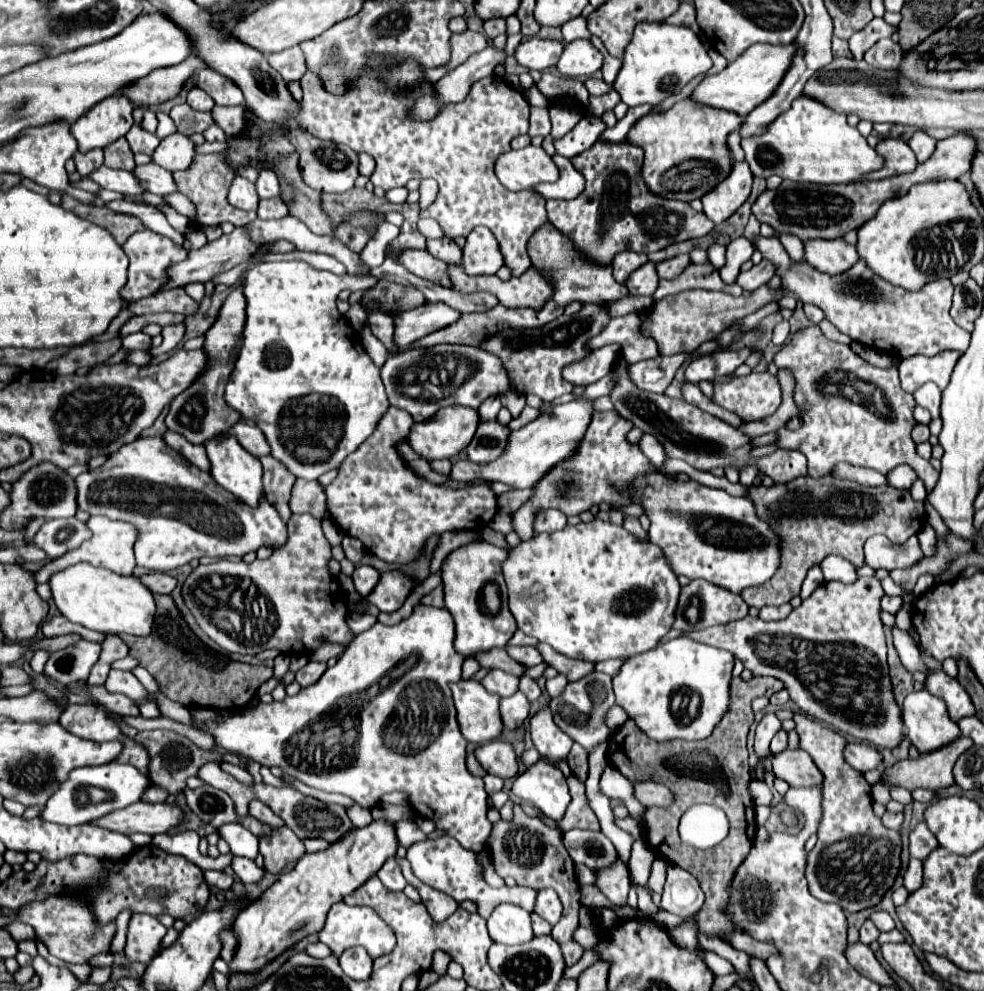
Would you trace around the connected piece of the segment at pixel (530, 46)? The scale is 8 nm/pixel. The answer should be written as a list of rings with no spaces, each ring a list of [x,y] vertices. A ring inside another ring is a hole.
[[[527,38],[517,46],[515,58],[521,66],[527,66],[529,70],[545,70],[557,64],[559,56],[563,54],[563,42],[555,38]]]

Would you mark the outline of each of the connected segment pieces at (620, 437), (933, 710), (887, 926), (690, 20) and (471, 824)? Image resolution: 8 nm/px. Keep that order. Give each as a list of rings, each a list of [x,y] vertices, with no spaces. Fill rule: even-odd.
[[[595,412],[593,420],[589,424],[589,430],[577,450],[577,454],[557,464],[537,486],[535,496],[523,504],[513,514],[515,532],[521,536],[521,540],[533,538],[533,516],[539,508],[557,508],[563,514],[579,514],[583,510],[589,510],[595,504],[607,502],[607,504],[629,504],[627,490],[629,484],[641,474],[653,472],[655,468],[647,460],[647,456],[639,450],[637,444],[627,442],[627,432],[633,428],[633,424],[625,418],[621,418],[617,412]]]
[[[917,690],[905,698],[903,720],[907,738],[921,754],[933,752],[961,736],[959,726],[947,714],[945,702],[927,690]]]
[[[873,910],[873,914],[871,914],[871,922],[877,926],[879,932],[889,932],[889,930],[895,928],[893,918],[891,918],[887,912],[881,912],[881,910]]]
[[[683,2],[683,4],[679,6],[679,10],[667,18],[667,22],[669,22],[669,24],[681,24],[681,26],[687,26],[687,28],[691,28],[695,34],[701,32],[701,28],[699,28],[699,24],[697,24],[695,6],[693,6],[693,4],[687,4],[687,2]]]
[[[417,604],[415,610],[413,610],[413,614],[407,620],[403,620],[401,624],[397,624],[397,626],[383,626],[383,624],[377,622],[371,630],[367,630],[363,634],[357,634],[353,638],[353,642],[349,642],[349,646],[345,648],[345,652],[337,658],[337,664],[331,666],[331,668],[327,668],[325,674],[319,678],[317,684],[313,684],[309,688],[303,688],[293,698],[287,696],[283,702],[271,702],[271,704],[259,702],[255,708],[251,708],[251,710],[247,708],[247,710],[241,710],[237,714],[229,714],[229,710],[193,708],[191,710],[191,716],[225,750],[235,752],[235,754],[241,754],[245,758],[251,758],[251,760],[255,760],[255,762],[259,762],[261,766],[267,766],[267,768],[279,766],[285,774],[301,780],[303,784],[307,784],[311,788],[317,788],[317,790],[337,792],[337,794],[349,796],[355,804],[359,804],[363,808],[373,808],[381,800],[383,794],[389,794],[389,792],[395,792],[395,790],[405,792],[405,794],[411,796],[411,806],[421,816],[433,820],[437,824],[437,830],[445,830],[463,848],[481,852],[483,850],[483,842],[491,834],[491,822],[487,820],[489,806],[487,806],[487,792],[483,788],[483,780],[477,778],[477,776],[473,776],[467,770],[467,766],[465,766],[465,748],[467,748],[467,742],[465,742],[465,738],[461,738],[461,732],[459,732],[459,726],[457,726],[457,718],[455,718],[455,706],[453,706],[453,698],[451,698],[451,688],[449,688],[449,682],[461,680],[461,664],[465,662],[465,658],[461,658],[461,654],[457,654],[457,650],[453,648],[453,638],[455,638],[455,624],[453,624],[451,614],[445,608],[433,608],[433,606]]]

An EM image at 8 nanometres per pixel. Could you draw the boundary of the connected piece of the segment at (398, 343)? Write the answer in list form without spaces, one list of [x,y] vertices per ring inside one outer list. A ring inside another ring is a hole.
[[[427,302],[423,306],[417,306],[413,310],[407,310],[405,314],[395,314],[395,348],[407,348],[415,340],[441,330],[449,324],[453,324],[461,312],[453,310],[451,306],[445,306],[443,302]]]

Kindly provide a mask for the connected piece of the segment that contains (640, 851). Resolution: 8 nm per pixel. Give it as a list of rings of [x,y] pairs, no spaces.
[[[637,840],[631,850],[629,858],[629,870],[631,870],[631,880],[635,886],[647,886],[647,878],[651,872],[651,864],[657,856],[649,850],[649,846],[643,840]]]

